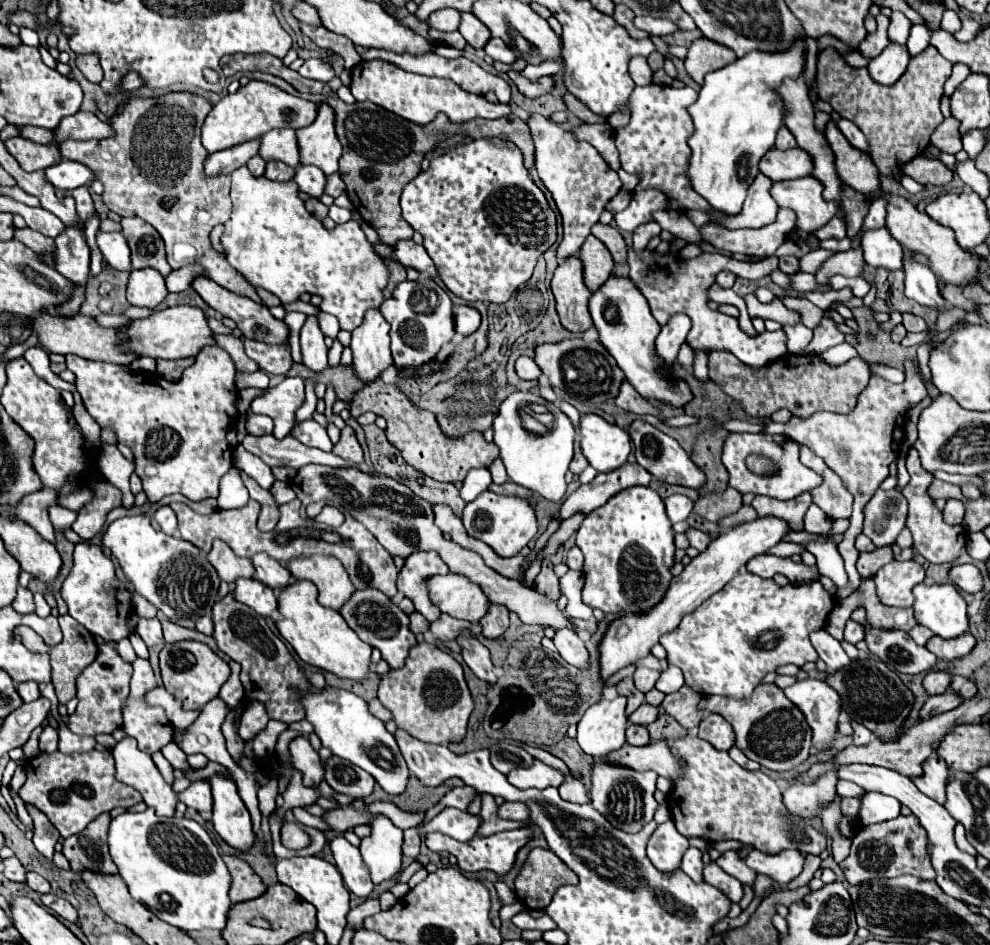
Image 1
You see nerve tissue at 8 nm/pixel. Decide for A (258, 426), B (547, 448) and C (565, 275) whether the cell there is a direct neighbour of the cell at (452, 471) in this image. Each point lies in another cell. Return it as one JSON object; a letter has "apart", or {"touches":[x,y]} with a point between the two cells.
{"A":"apart","B":{"touches":[497,447]},"C":"apart"}

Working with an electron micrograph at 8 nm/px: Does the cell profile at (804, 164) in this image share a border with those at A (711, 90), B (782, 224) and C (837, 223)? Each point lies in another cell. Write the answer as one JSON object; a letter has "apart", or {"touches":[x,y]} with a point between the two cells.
{"A":{"touches":[762,157]},"B":"apart","C":"apart"}

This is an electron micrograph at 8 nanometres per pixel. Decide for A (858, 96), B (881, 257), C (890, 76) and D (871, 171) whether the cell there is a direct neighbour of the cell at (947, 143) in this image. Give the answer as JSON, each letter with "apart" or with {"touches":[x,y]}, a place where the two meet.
{"A":{"touches":[934,130]},"B":"apart","C":"apart","D":"apart"}

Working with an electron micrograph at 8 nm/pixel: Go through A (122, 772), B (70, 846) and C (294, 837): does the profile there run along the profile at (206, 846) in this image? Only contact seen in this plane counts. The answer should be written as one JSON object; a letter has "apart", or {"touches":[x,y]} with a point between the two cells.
{"A":{"touches":[159,814]},"B":{"touches":[108,847]},"C":"apart"}

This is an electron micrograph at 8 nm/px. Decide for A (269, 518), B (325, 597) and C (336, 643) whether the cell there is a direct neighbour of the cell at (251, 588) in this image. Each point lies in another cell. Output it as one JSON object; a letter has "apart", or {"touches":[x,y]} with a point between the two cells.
{"A":"apart","B":"apart","C":{"touches":[277,600]}}

